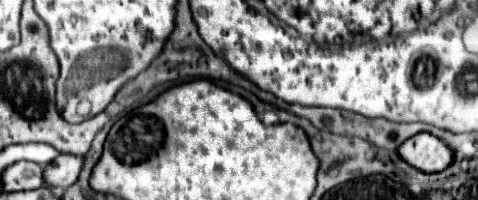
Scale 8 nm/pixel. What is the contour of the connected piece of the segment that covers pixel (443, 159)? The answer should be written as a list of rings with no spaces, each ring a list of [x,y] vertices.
[[[421,132],[409,140],[405,140],[399,148],[403,160],[423,172],[441,172],[455,162],[455,152],[441,138]]]

